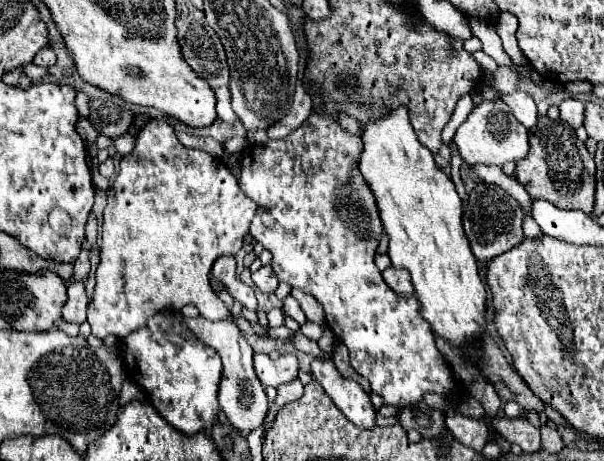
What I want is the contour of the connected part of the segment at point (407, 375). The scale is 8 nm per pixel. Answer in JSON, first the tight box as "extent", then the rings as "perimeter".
{"extent":[239,114,457,406],"perimeter":[[[313,114],[289,136],[281,138],[281,140],[267,140],[265,146],[249,146],[243,152],[243,162],[241,162],[241,176],[239,176],[239,186],[241,190],[259,206],[257,210],[257,218],[253,218],[251,222],[251,234],[253,238],[263,244],[265,250],[269,250],[273,254],[273,270],[277,274],[277,278],[293,288],[299,288],[311,296],[315,296],[315,300],[323,306],[325,310],[325,320],[327,326],[333,328],[333,332],[343,340],[343,344],[349,348],[351,354],[351,366],[355,368],[357,374],[361,374],[363,378],[369,380],[371,390],[375,394],[379,394],[383,398],[383,402],[387,406],[409,406],[413,402],[419,402],[427,392],[435,392],[447,398],[453,398],[457,394],[457,382],[453,380],[453,374],[447,366],[447,362],[443,360],[443,356],[439,354],[437,346],[435,346],[435,338],[433,338],[433,330],[431,326],[425,322],[425,318],[421,316],[421,304],[417,302],[415,296],[399,296],[393,290],[389,290],[389,286],[383,282],[381,272],[377,270],[377,266],[373,264],[375,260],[375,250],[383,232],[381,220],[377,218],[377,206],[373,202],[373,194],[369,194],[369,188],[365,186],[365,182],[361,182],[361,172],[357,170],[357,154],[361,154],[361,140],[349,132],[345,132],[333,118],[313,118]]]}

